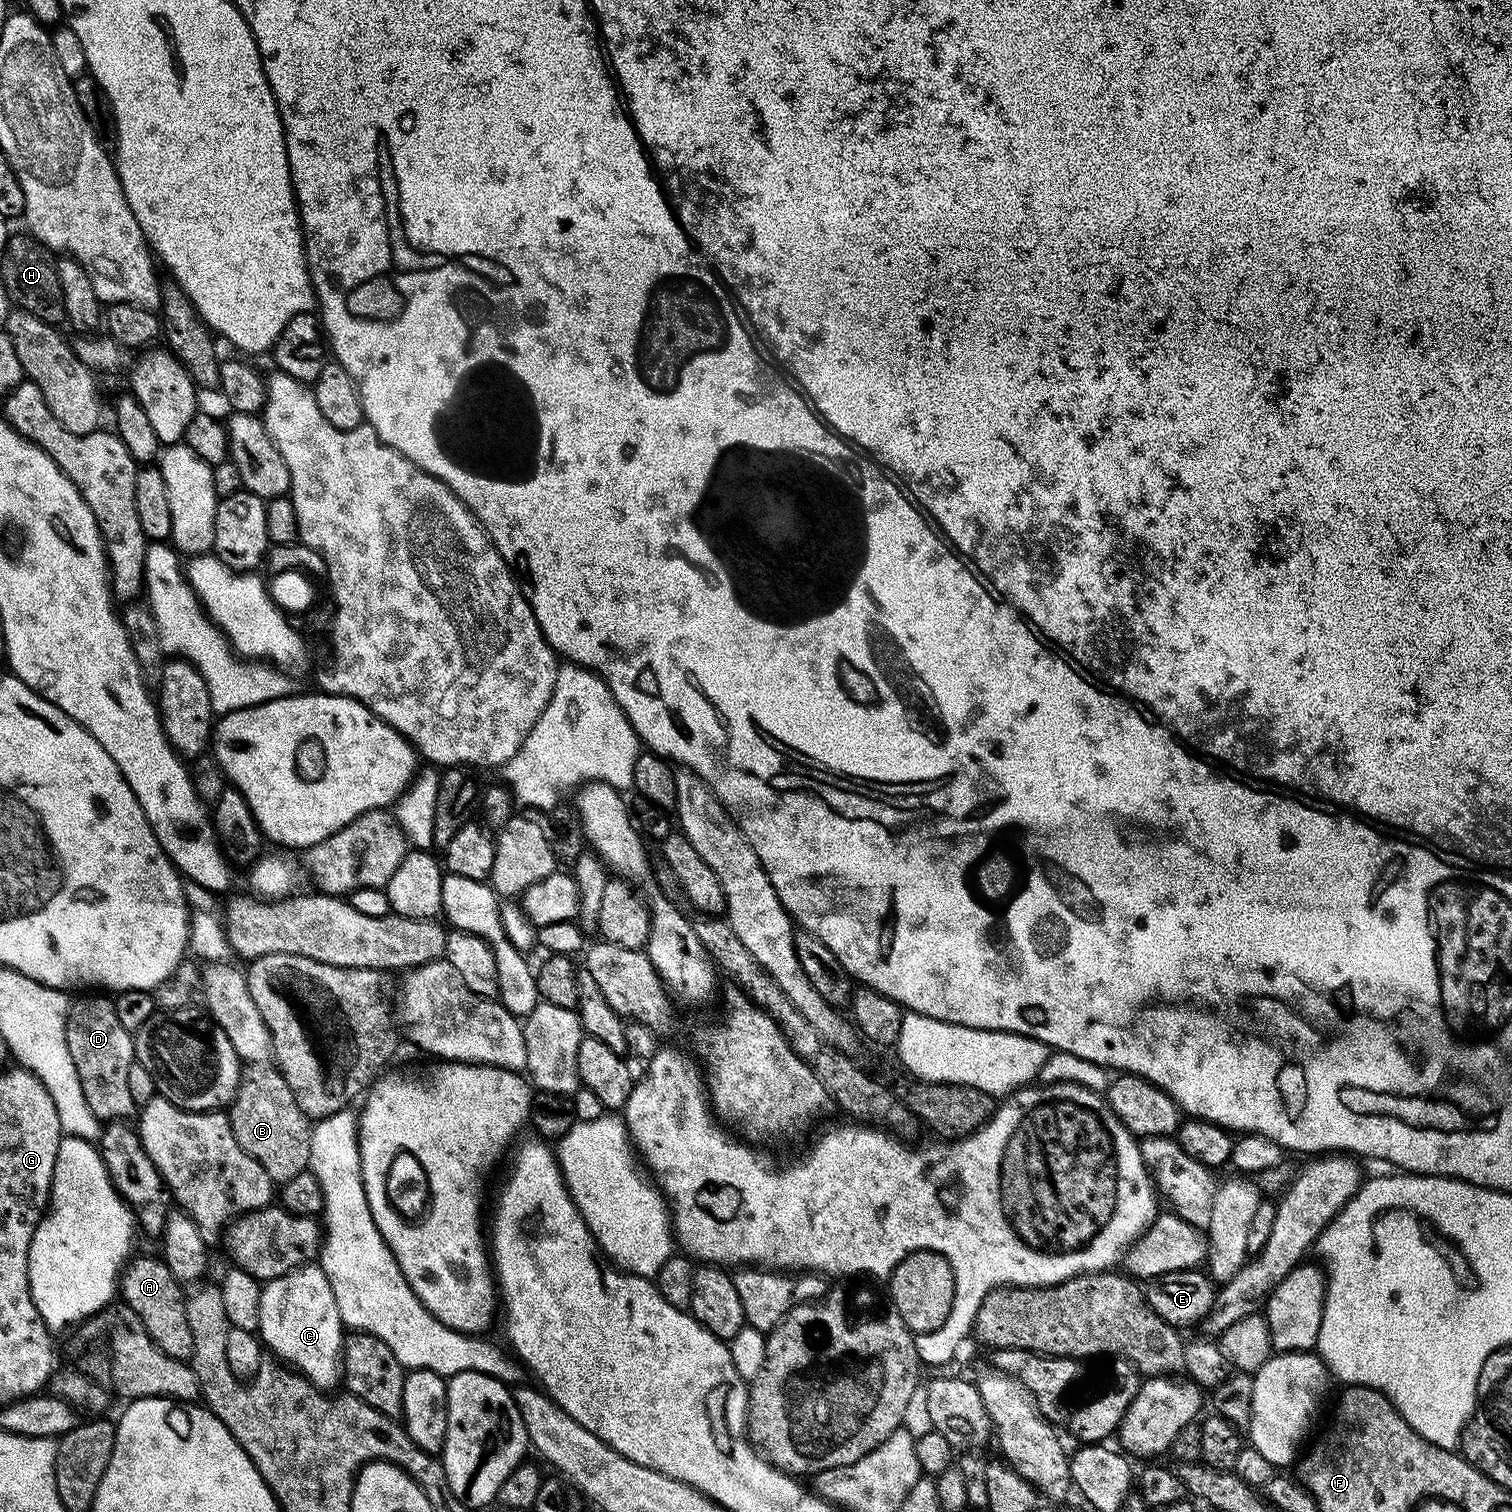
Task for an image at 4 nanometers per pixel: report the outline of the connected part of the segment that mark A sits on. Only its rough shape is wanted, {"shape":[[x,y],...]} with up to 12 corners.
{"shape":[[140,1256],[118,1292],[149,1338],[191,1361],[186,1296],[163,1259]]}

